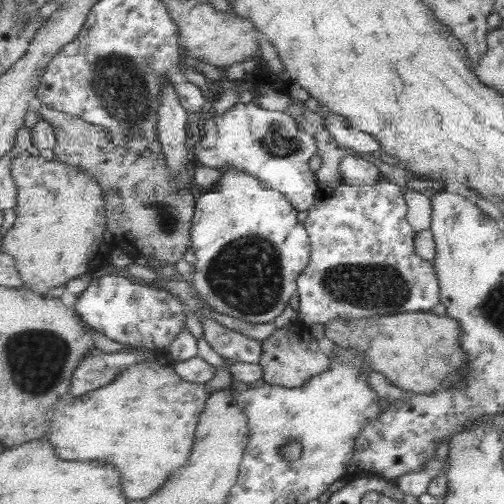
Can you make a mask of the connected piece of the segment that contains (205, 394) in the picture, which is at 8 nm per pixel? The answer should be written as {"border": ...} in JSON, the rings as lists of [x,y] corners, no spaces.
{"border":[[[147,358],[131,365],[113,383],[95,392],[80,398],[71,394],[61,398],[56,406],[51,407],[51,427],[45,437],[63,460],[107,460],[115,464],[121,470],[125,496],[131,501],[145,500],[167,483],[173,470],[187,464],[197,440],[199,419],[211,393],[207,385],[181,378],[173,365],[157,364],[155,358]]]}

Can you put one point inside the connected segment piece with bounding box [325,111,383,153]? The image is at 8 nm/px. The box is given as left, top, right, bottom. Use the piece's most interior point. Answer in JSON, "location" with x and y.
{"location":[348,137]}

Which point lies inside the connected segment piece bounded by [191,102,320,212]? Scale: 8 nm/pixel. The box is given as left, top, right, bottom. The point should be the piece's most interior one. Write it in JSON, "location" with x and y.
{"location":[268,144]}

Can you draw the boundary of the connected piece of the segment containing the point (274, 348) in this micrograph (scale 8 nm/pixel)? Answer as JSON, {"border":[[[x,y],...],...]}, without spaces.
{"border":[[[298,320],[286,325],[262,341],[263,356],[260,365],[263,367],[263,380],[270,385],[277,385],[285,388],[297,388],[304,386],[313,376],[323,374],[329,370],[332,358],[323,354],[319,348],[319,342],[311,335],[311,330],[305,324],[297,324]]]}

